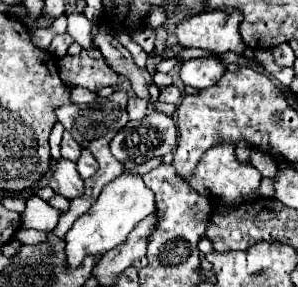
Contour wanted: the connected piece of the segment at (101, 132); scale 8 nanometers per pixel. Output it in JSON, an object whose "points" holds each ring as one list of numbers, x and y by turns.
{"points":[[115,91,111,97,97,97,95,101,87,103,87,105,63,105,63,107,59,107,59,111,57,111,57,119,63,123,63,127,73,135,73,139,75,139,83,149,91,151,93,157,95,157,97,163,99,163,99,171,97,171,91,179,85,181,85,193,83,193,83,197,71,201,69,211,65,211,65,213,59,217,57,227,51,231,51,233,55,233,59,239,65,239,65,233,71,229,71,225,73,225,83,213,87,213,87,211,91,209,91,205,97,201,101,189,103,189,111,179,115,179,117,175,123,173,123,165,121,165,121,163,111,155,111,151,109,151,109,141,111,141,111,139,117,135,117,131,129,121,127,111,125,111,125,105,127,105,127,93,125,93,125,91]]}

